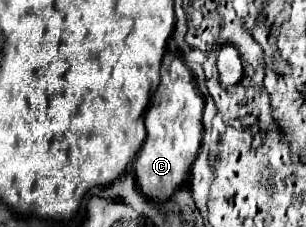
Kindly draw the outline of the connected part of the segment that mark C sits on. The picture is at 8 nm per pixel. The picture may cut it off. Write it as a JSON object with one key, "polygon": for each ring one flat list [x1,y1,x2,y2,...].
{"polygon":[[167,51,161,63,161,83,155,95,151,97,149,109,145,113,147,137,133,163,135,181,149,199,167,201,173,195,175,187,187,181,189,169,201,147,203,105,205,101,195,83,193,73,183,63,179,53]]}

